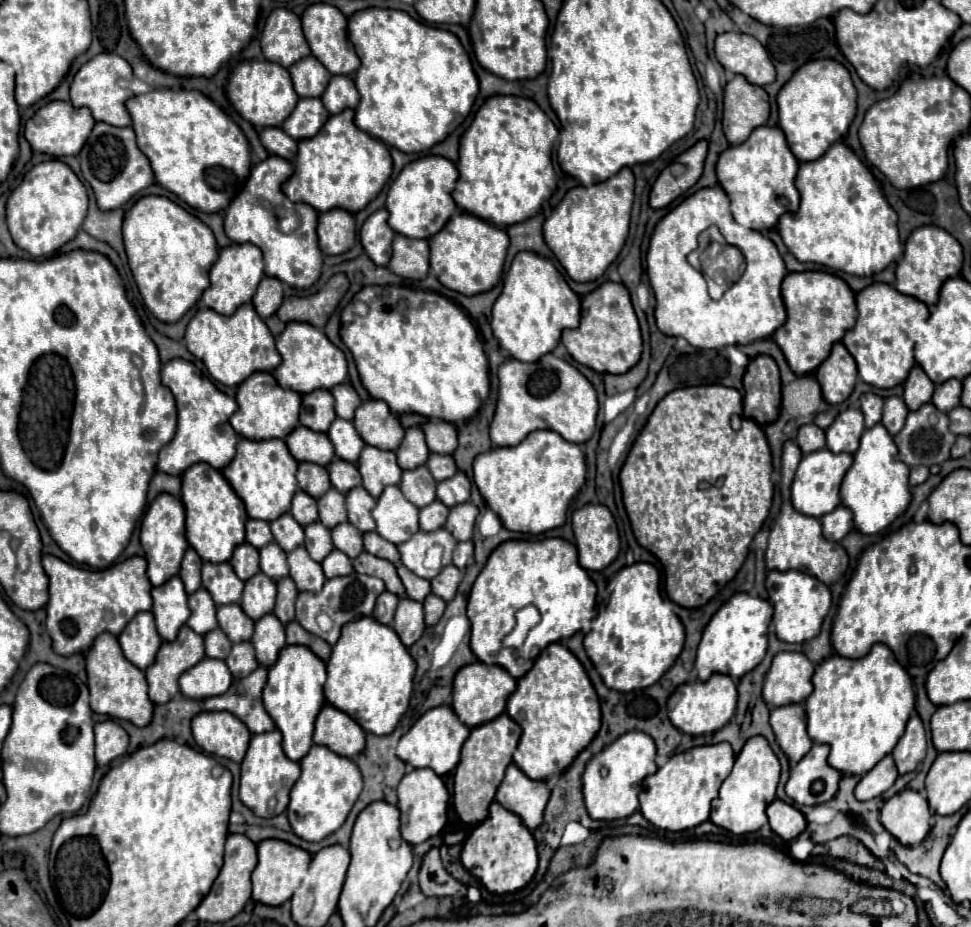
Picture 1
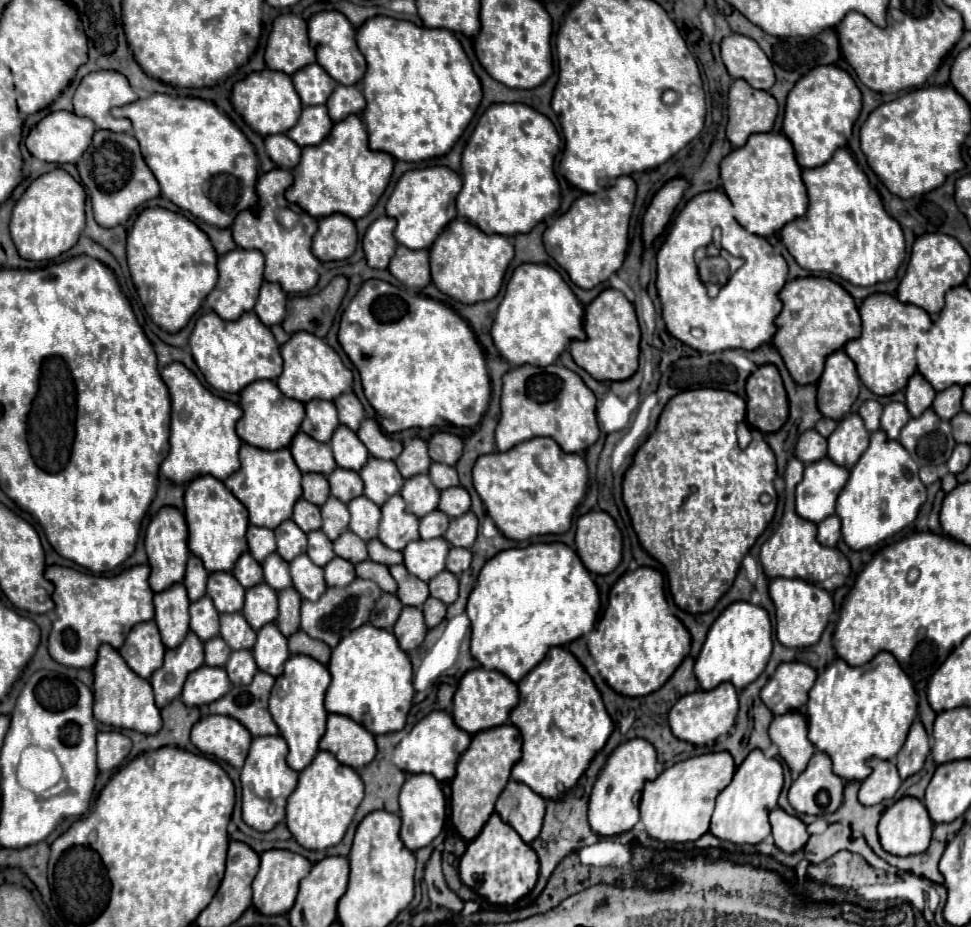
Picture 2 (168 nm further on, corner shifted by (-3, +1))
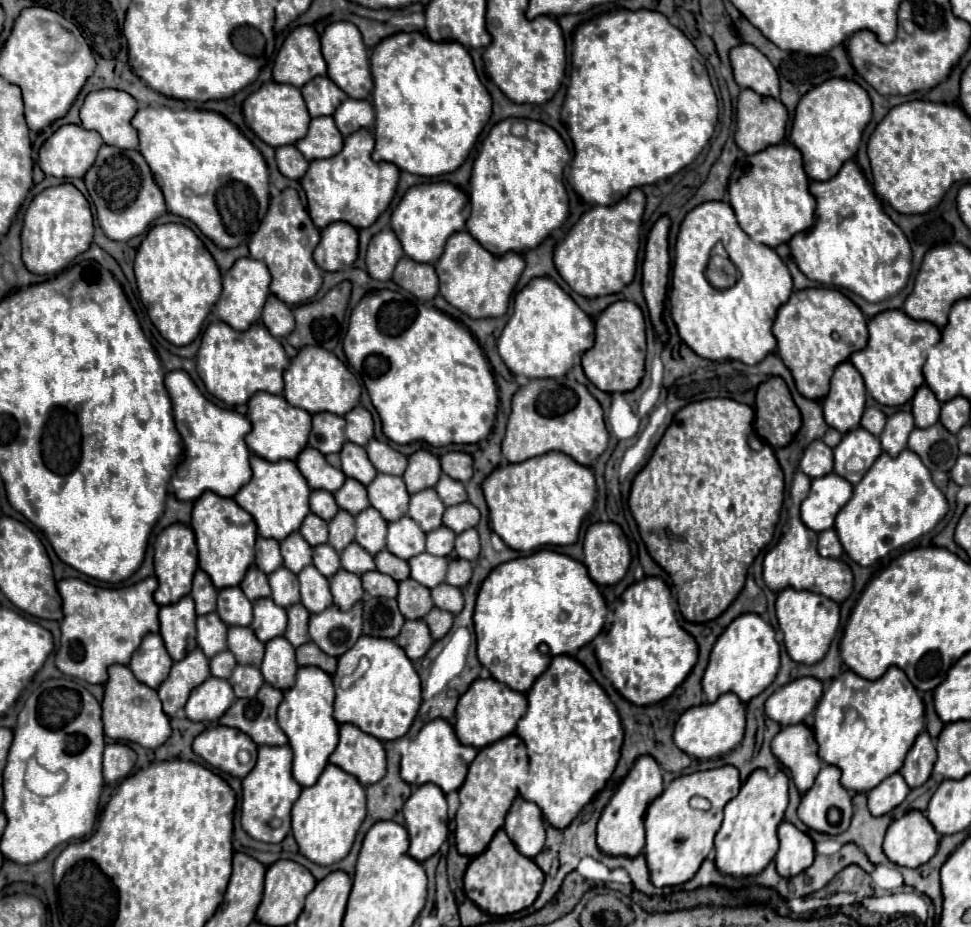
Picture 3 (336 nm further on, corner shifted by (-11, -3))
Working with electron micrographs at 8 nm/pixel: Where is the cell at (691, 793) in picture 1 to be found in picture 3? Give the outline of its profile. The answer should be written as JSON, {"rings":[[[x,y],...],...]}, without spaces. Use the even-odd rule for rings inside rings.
{"rings":[[[731,765],[699,771],[693,775],[683,775],[669,783],[669,787],[659,795],[647,809],[645,815],[645,861],[649,867],[651,883],[655,887],[675,887],[695,877],[701,863],[713,851],[715,833],[723,821],[723,807],[739,793],[741,781],[739,771]],[[691,797],[705,797],[711,803],[709,811],[693,809],[689,805]]]}

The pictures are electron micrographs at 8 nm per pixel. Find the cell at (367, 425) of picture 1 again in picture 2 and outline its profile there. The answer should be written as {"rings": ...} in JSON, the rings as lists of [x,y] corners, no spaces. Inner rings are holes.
{"rings":[[[365,417],[363,419],[363,427],[359,427],[357,435],[363,441],[363,445],[369,449],[369,453],[373,457],[379,457],[379,459],[395,459],[401,453],[401,449],[403,449],[401,441],[393,441],[383,431],[379,419]]]}

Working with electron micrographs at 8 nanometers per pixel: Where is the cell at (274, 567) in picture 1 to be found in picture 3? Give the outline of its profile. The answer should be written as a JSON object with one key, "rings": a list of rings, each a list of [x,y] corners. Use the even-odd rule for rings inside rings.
{"rings":[[[279,567],[277,571],[273,571],[269,575],[269,585],[271,585],[271,591],[273,591],[271,599],[279,607],[287,609],[287,607],[299,603],[299,581],[297,581],[295,573],[287,571],[285,567]]]}

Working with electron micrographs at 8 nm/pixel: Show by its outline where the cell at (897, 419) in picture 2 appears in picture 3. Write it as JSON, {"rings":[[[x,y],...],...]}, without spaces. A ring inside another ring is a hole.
{"rings":[[[897,411],[895,415],[891,415],[887,419],[887,425],[879,437],[881,447],[887,455],[895,457],[899,455],[899,451],[903,451],[907,447],[907,435],[915,429],[913,423],[913,415],[907,411]]]}

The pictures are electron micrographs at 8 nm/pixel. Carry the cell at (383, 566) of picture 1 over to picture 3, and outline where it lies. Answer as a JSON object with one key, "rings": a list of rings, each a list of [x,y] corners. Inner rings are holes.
{"rings":[[[369,571],[361,577],[363,581],[363,589],[365,593],[369,593],[371,597],[395,597],[397,595],[397,583],[379,571]]]}

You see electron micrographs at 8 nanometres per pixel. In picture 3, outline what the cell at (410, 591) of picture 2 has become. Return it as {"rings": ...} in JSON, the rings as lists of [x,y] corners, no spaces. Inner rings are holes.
{"rings":[[[405,579],[399,583],[399,595],[397,595],[399,611],[405,619],[423,619],[433,609],[431,591],[413,579]]]}

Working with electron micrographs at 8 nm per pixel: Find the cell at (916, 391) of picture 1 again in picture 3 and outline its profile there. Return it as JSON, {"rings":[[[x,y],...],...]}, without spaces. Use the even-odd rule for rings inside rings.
{"rings":[[[927,385],[919,387],[911,405],[913,405],[911,413],[915,417],[915,427],[931,427],[931,423],[939,421],[941,403],[937,401],[937,397],[931,393],[931,389]]]}

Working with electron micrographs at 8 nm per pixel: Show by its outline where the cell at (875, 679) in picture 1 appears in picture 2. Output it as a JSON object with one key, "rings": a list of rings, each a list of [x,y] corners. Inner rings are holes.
{"rings":[[[881,651],[863,667],[851,667],[835,659],[819,673],[807,703],[809,741],[833,761],[833,771],[847,781],[863,781],[871,775],[869,759],[891,759],[905,743],[917,715],[917,693],[897,659]]]}

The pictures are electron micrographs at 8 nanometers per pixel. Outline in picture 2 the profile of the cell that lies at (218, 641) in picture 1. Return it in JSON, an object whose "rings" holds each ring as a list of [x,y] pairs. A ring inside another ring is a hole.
{"rings":[[[221,637],[205,641],[205,663],[207,665],[223,667],[227,663],[229,655],[231,655],[231,647]]]}

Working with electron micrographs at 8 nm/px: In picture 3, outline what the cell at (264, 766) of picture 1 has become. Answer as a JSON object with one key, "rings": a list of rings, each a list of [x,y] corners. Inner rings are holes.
{"rings":[[[289,745],[283,747],[259,747],[257,763],[251,773],[243,779],[241,799],[241,827],[245,833],[263,843],[279,843],[291,831],[291,807],[301,793],[301,785],[291,775],[293,751]]]}

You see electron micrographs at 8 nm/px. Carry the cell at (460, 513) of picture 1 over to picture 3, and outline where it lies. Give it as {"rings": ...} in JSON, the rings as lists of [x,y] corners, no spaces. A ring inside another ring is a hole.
{"rings":[[[467,529],[455,539],[455,555],[467,561],[475,561],[479,555],[479,535],[475,529]]]}

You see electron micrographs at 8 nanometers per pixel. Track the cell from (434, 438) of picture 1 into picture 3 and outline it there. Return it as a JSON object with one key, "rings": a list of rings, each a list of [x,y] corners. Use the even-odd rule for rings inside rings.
{"rings":[[[451,451],[441,457],[441,469],[455,481],[469,481],[473,475],[473,459],[467,453]]]}

